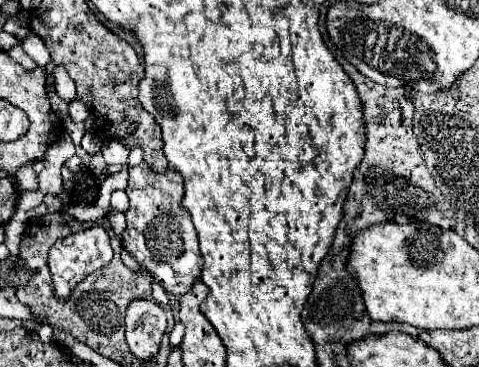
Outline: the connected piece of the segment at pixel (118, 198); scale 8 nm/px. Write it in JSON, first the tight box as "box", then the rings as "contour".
{"box":[111,191,129,213],"contour":[[[115,191],[111,195],[111,209],[119,211],[119,213],[125,213],[129,209],[129,197],[123,191]]]}

